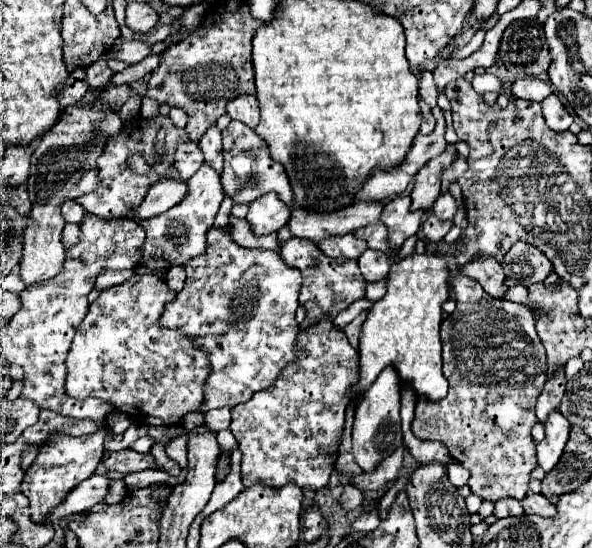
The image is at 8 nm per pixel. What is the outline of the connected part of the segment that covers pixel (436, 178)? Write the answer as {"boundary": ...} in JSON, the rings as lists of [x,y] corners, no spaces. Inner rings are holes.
{"boundary":[[[448,146],[438,158],[432,158],[422,170],[416,174],[414,190],[410,194],[412,198],[412,210],[430,210],[440,194],[440,176],[442,170],[448,168],[454,160],[456,146]]]}

